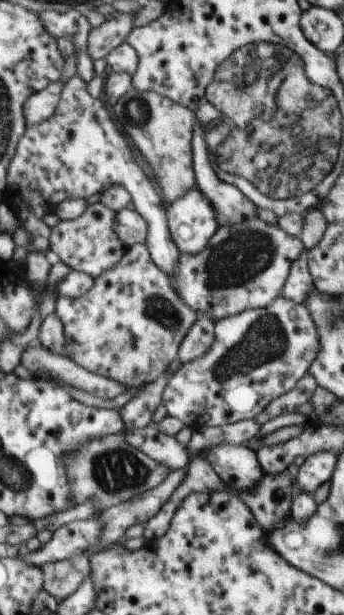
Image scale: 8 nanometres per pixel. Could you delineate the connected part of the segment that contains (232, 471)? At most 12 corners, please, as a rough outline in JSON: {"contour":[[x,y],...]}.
{"contour":[[221,443],[201,451],[233,489],[251,491],[265,474],[254,451]]}

